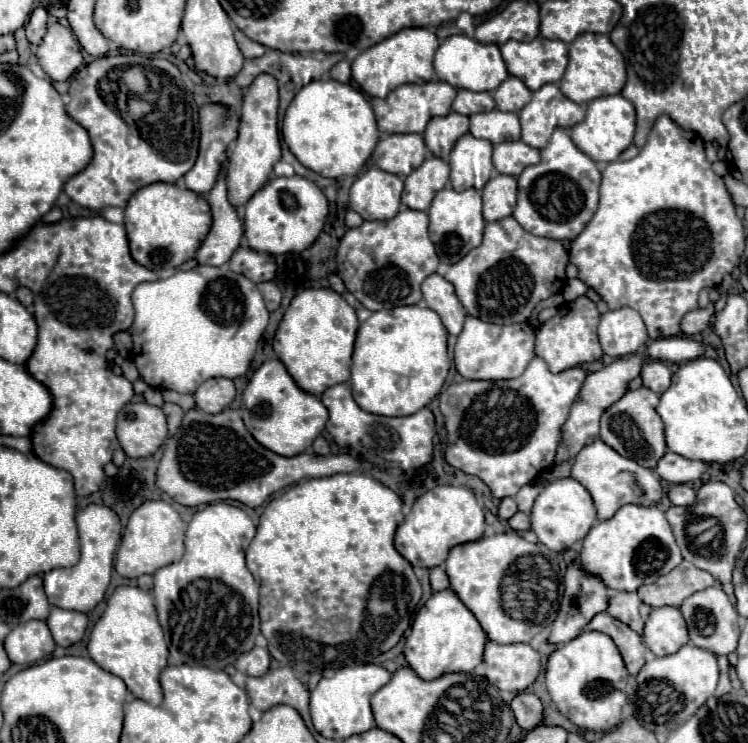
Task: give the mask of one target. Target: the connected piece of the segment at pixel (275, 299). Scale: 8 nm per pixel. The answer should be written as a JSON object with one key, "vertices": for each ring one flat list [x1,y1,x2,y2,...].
{"vertices":[[261,282,257,286,259,286,259,292,261,292,261,296,263,296,265,304,267,304,267,310,269,312,277,310,279,304,281,304,281,290,273,282]]}

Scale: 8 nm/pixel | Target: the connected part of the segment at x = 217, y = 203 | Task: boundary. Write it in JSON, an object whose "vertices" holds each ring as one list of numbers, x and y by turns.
{"vertices":[[225,170,219,174,219,180,215,188,209,192,207,202,213,212,213,226,209,236,203,240,201,248,197,250,195,258,199,264,223,266,229,262,231,254,239,248,243,236,243,224,239,220,239,214,227,200]]}

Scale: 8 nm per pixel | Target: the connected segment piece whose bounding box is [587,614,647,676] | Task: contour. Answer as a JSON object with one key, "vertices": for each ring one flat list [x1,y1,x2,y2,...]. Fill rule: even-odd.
{"vertices":[[597,614,587,626,587,630,599,630,599,632,609,634,623,656,627,672,631,676,637,676,637,672,645,664,645,650,647,650,643,644,643,638,637,632,633,632,627,624,623,624,621,620,609,614]]}

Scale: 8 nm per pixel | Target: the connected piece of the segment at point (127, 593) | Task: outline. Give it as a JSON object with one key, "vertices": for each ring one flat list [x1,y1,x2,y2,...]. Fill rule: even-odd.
{"vertices":[[119,586,107,600,103,616,91,630,87,650,103,670,119,676,133,696,153,706,161,704,163,692,159,674,167,666,169,650,149,592,137,586]]}

